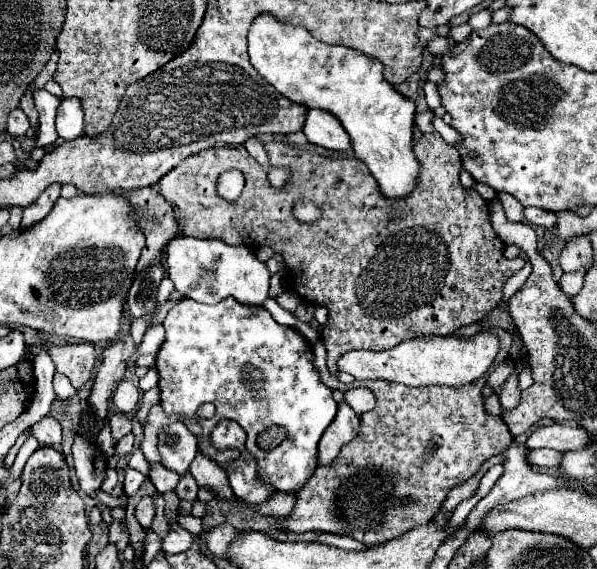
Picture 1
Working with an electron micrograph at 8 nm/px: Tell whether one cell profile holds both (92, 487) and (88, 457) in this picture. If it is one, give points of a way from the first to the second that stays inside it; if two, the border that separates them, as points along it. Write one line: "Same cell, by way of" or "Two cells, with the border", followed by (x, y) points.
Same cell, by way of (85, 472)

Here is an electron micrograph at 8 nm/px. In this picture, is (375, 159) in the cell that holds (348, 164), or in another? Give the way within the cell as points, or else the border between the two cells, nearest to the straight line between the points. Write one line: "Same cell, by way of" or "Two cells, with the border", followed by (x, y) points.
Two cells, with the border (354, 155), (360, 158), (362, 163), (366, 164), (370, 173), (378, 182), (382, 195), (387, 197)

